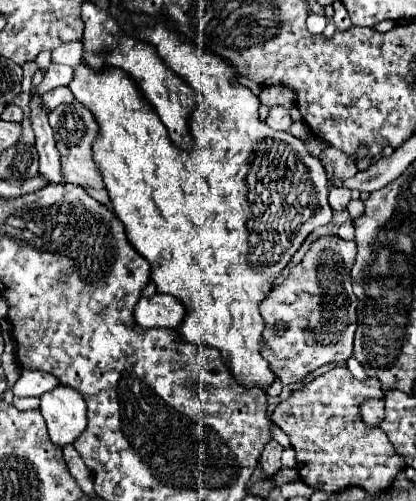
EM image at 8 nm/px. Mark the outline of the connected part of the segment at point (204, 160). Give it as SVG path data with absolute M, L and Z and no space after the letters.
M157 22L155 28L135 28L135 36L141 38L141 40L147 40L151 42L153 46L157 46L157 52L163 56L165 64L167 66L173 66L173 72L177 72L189 86L195 88L197 96L201 98L201 106L199 110L193 114L191 118L191 136L193 136L193 142L195 142L195 148L191 152L185 152L185 150L179 150L167 136L167 130L163 126L163 122L157 118L157 114L151 110L151 106L147 106L145 98L141 96L137 84L133 80L129 80L127 74L123 74L121 70L101 70L101 72L95 72L95 70L89 70L89 66L85 66L83 62L75 68L75 78L73 82L69 84L69 90L71 94L75 96L77 102L83 102L91 112L93 116L97 118L97 124L99 124L99 140L95 142L93 146L93 152L95 152L95 162L103 174L103 180L105 180L105 188L109 192L109 198L111 198L111 204L113 204L113 210L117 214L117 218L123 222L125 226L125 232L127 232L127 240L129 244L137 250L137 254L141 254L149 266L151 266L151 280L155 282L157 286L157 292L159 294L169 294L169 296L175 296L179 302L183 302L185 306L185 320L179 324L177 328L177 334L181 338L181 342L191 342L199 348L217 348L221 352L221 358L225 362L225 366L229 368L229 372L233 374L233 378L237 378L237 384L241 386L249 386L249 388L261 388L261 390L267 390L273 380L275 380L275 374L273 370L269 368L269 362L261 356L261 346L263 346L263 330L265 330L265 322L259 314L259 304L265 300L265 296L273 290L273 280L283 272L283 268L289 264L289 260L293 258L293 254L299 250L299 246L303 244L303 240L319 226L325 226L331 216L333 216L333 210L327 202L327 196L329 196L329 180L327 180L327 174L323 170L323 164L309 156L303 142L295 136L291 136L289 132L277 132L273 128L269 128L265 122L259 120L259 98L243 84L239 84L237 80L237 74L233 70L233 66L225 66L225 62L221 62L221 58L217 58L215 54L199 54L191 44L185 44L181 42L181 38L177 36L177 32L169 26L169 22Z

